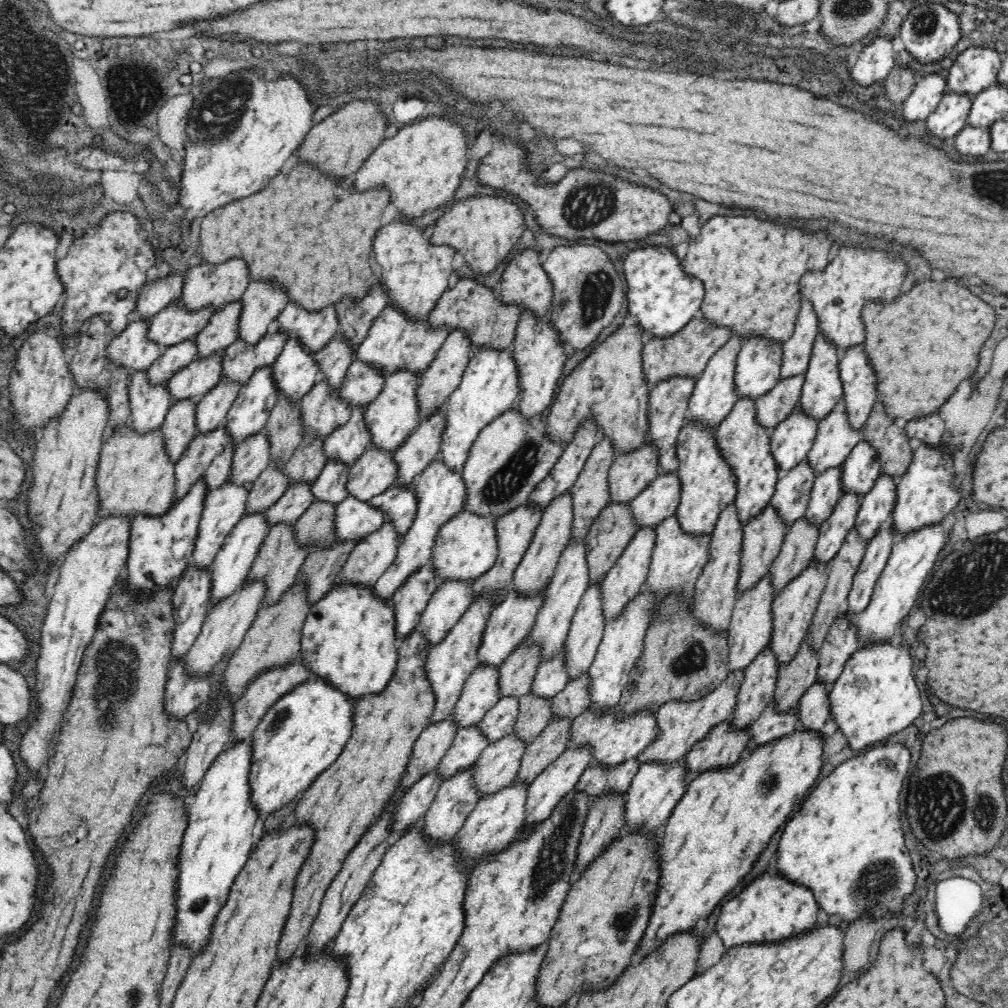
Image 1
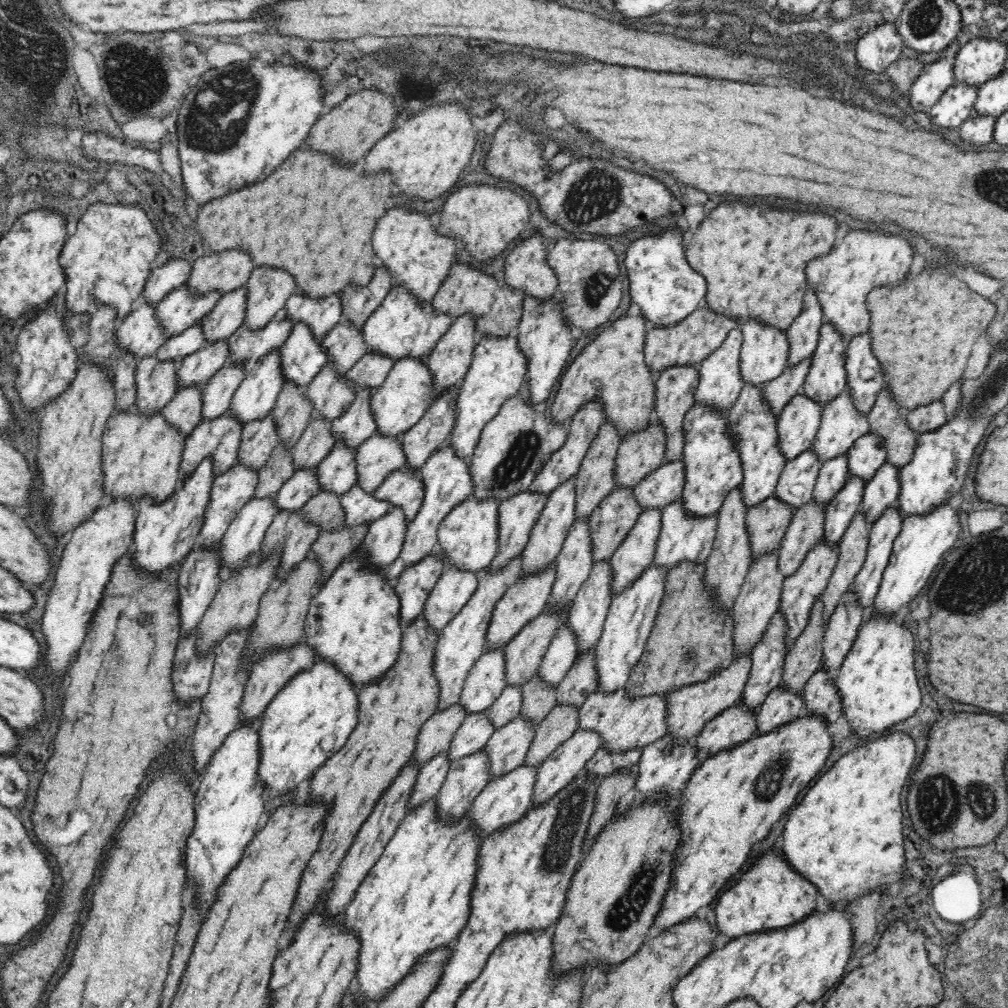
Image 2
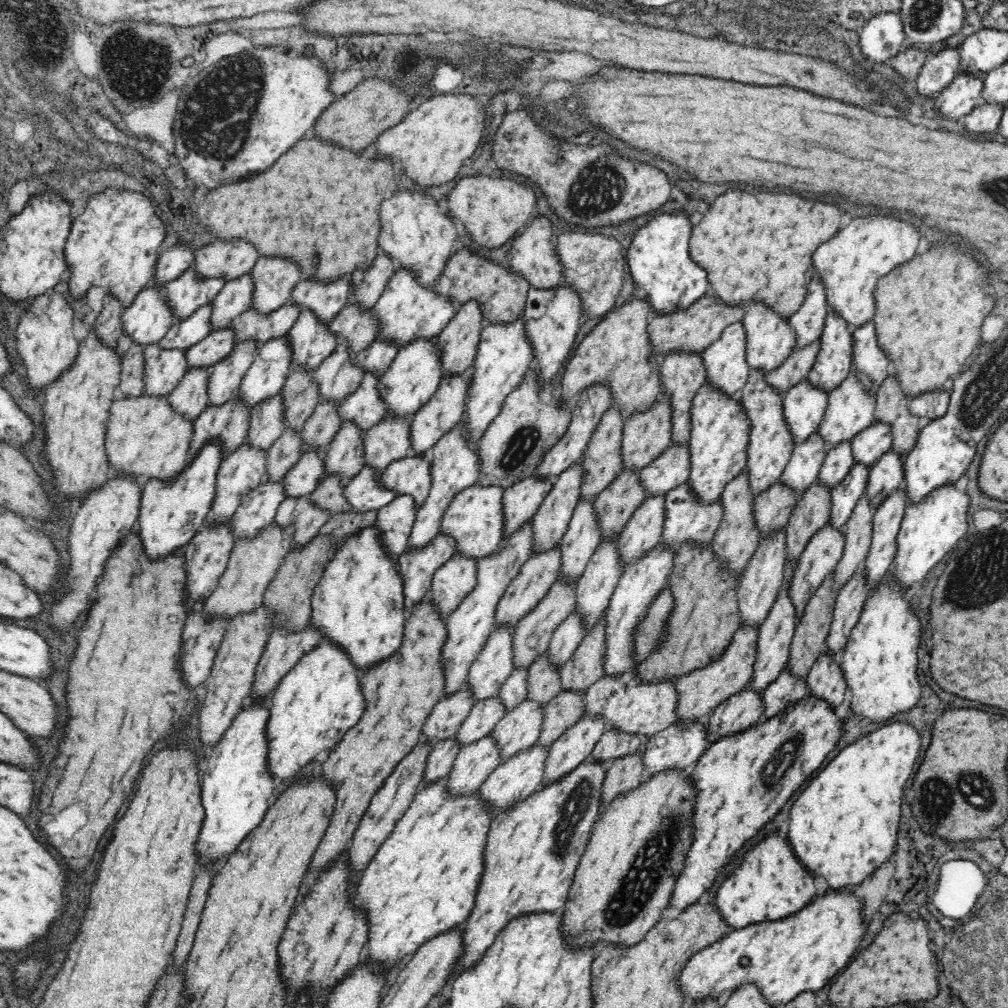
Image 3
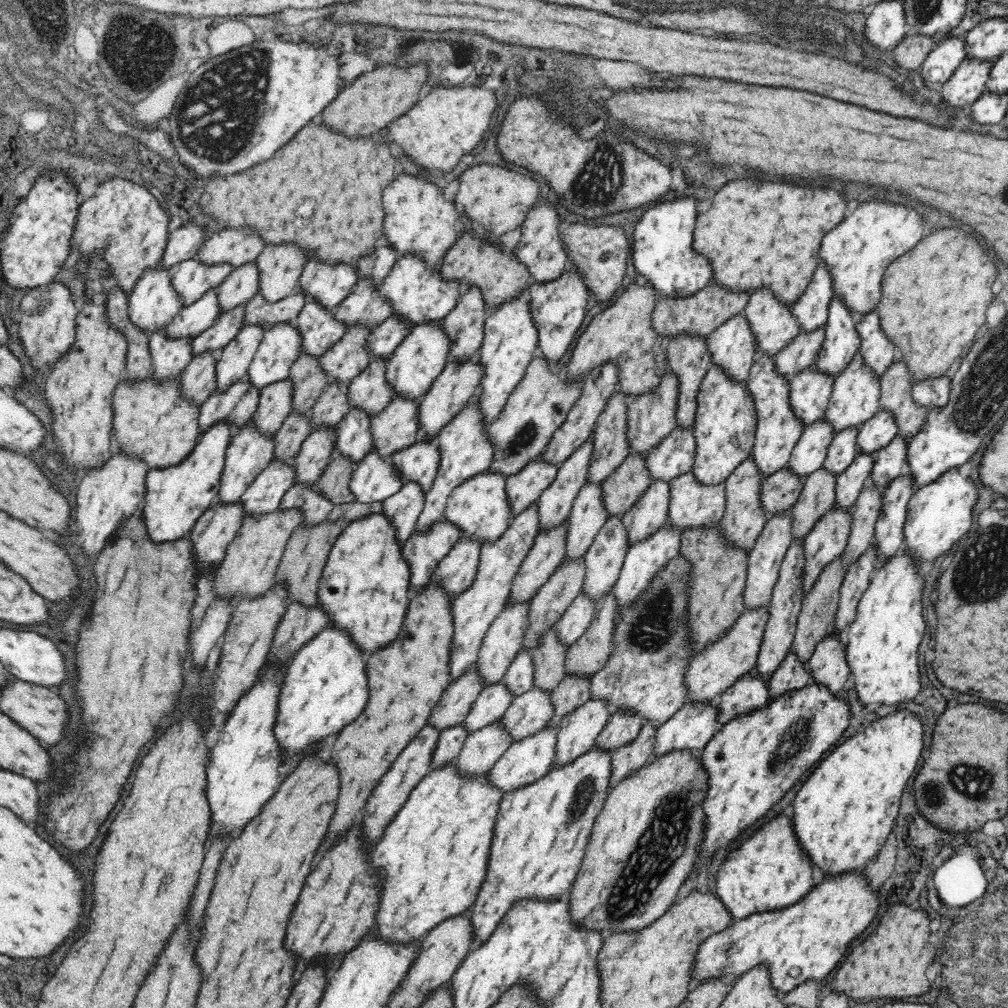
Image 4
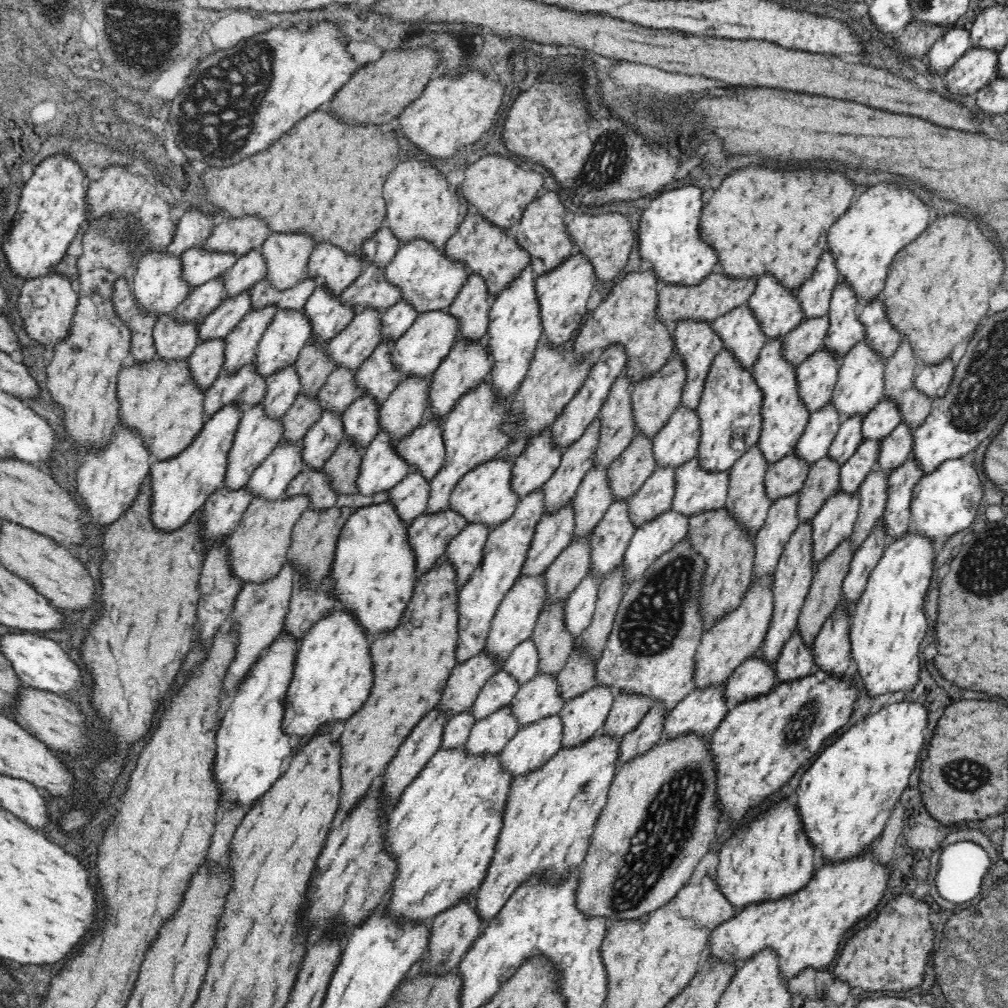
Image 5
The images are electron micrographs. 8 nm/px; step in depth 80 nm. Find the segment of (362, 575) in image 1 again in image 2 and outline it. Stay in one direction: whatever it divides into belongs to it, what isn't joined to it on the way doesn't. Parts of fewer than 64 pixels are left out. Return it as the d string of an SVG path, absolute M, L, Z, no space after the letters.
M393 508L369 526L362 545L356 550L361 568L382 573L398 558L407 528L404 520L401 508Z

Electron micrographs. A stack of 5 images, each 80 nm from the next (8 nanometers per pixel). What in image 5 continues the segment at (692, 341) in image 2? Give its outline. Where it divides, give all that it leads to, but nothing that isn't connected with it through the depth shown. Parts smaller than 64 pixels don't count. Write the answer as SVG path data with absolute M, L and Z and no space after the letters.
M716 270L696 286L657 284L658 321L662 321L670 329L676 328L680 321L702 321L712 324L717 318L734 312L744 306L756 288L756 279L732 279Z

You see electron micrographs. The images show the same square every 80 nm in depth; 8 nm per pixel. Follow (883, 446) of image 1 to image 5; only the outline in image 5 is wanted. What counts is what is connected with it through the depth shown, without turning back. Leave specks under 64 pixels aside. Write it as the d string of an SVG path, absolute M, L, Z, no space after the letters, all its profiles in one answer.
M906 339L901 341L884 366L883 398L890 399L898 407L902 423L910 430L918 428L926 420L932 406L930 397L920 393L914 385L918 367L914 349Z

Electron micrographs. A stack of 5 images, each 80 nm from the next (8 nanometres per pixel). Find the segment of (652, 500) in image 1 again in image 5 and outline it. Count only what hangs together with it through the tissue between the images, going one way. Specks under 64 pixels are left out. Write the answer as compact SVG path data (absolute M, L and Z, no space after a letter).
M680 404L666 426L652 440L656 466L676 470L697 456L699 440L698 413Z

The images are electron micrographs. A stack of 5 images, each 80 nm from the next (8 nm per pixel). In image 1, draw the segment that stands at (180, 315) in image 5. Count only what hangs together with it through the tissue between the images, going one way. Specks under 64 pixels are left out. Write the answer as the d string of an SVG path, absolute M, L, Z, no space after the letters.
M195 339L185 340L176 346L170 346L160 358L150 366L147 376L152 388L166 386L167 382L183 368L196 359L197 345Z

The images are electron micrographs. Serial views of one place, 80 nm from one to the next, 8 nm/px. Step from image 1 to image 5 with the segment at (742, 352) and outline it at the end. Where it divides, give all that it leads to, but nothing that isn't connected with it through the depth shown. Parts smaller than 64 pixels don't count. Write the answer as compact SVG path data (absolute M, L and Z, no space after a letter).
M770 275L761 276L757 280L756 288L746 305L756 317L766 343L785 338L803 320L796 292L792 294L790 289L786 289Z

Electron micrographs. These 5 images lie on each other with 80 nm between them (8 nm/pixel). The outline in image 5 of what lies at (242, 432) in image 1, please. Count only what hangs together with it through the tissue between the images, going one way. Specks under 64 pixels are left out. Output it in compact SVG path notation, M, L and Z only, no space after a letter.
M279 310L260 339L255 352L254 371L266 380L294 364L310 339L311 323L304 310Z

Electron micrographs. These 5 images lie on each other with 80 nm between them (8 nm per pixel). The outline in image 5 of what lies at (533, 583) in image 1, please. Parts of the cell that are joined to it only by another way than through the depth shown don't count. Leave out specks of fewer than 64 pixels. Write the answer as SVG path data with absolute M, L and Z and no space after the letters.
M598 418L586 428L586 432L563 453L557 471L542 488L544 495L544 514L554 516L571 502L578 485L594 467L596 448L600 440L600 421Z

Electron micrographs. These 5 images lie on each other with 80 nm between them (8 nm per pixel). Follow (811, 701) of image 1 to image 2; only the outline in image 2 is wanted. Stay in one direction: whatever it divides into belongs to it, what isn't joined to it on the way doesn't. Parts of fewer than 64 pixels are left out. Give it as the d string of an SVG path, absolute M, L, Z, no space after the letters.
M816 671L806 683L800 693L807 716L820 717L831 726L840 718L842 705L834 687L834 675L828 671Z

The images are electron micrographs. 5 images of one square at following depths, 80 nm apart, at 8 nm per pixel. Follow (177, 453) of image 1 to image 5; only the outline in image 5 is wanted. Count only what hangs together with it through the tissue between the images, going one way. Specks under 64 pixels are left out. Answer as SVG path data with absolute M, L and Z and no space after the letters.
M224 339L199 342L186 360L192 381L204 394L221 374L224 364L224 342Z

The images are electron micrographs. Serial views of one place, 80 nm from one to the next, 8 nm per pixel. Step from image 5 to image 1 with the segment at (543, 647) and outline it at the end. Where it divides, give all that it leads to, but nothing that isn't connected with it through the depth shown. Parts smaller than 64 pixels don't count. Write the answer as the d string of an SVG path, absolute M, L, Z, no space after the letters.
M532 693L519 698L519 715L512 733L528 746L545 728L552 719L550 699L534 697Z

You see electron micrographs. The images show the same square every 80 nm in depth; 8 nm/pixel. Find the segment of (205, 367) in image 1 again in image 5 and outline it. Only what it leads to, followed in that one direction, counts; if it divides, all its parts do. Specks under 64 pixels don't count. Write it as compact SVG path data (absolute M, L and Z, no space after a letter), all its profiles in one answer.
M244 293L236 298L223 299L217 309L209 314L210 318L199 328L198 342L225 340L250 311L250 293Z

